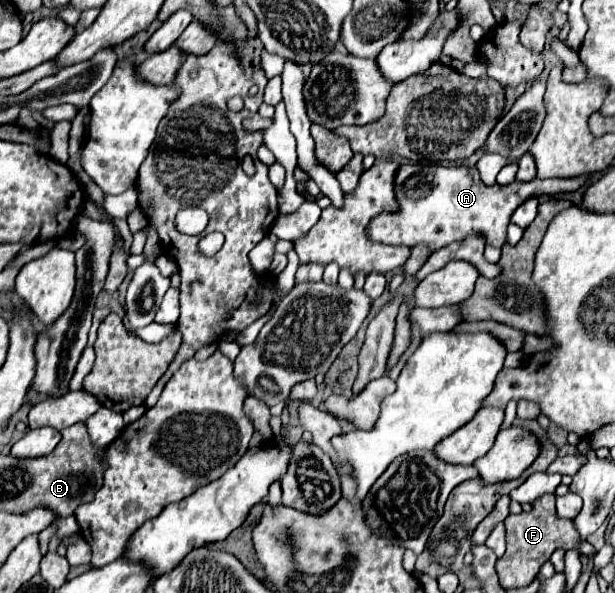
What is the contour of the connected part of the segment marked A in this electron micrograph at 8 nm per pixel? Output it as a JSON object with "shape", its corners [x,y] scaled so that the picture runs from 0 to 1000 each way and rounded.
{"shape":[[[654,278],[641,315],[644,315],[644,336],[650,346],[647,359],[624,359],[605,369],[602,383],[598,383],[598,396],[602,403],[615,406],[615,410],[628,410],[628,413],[663,413],[673,417],[680,410],[693,410],[699,413],[706,423],[715,417],[725,417],[738,406],[751,406],[761,396],[771,393],[784,393],[790,396],[790,406],[800,417],[816,417],[823,406],[823,379],[829,376],[833,359],[839,356],[839,349],[846,349],[855,336],[872,332],[872,329],[904,329],[904,325],[927,325],[943,319],[956,302],[963,298],[963,292],[950,292],[943,298],[930,298],[930,302],[865,302],[859,309],[846,309],[846,305],[833,305],[820,315],[813,312],[787,312],[777,285],[774,282],[706,282],[706,278]]]}

